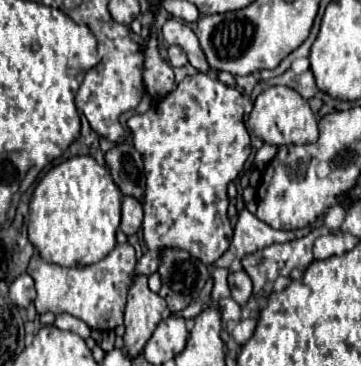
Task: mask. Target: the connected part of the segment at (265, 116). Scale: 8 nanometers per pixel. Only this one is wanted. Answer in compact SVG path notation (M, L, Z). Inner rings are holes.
M271 86L263 90L257 100L253 102L253 110L249 114L247 126L255 132L257 138L261 138L267 144L283 146L283 144L307 144L317 140L317 118L311 112L307 100L299 92L287 86Z

